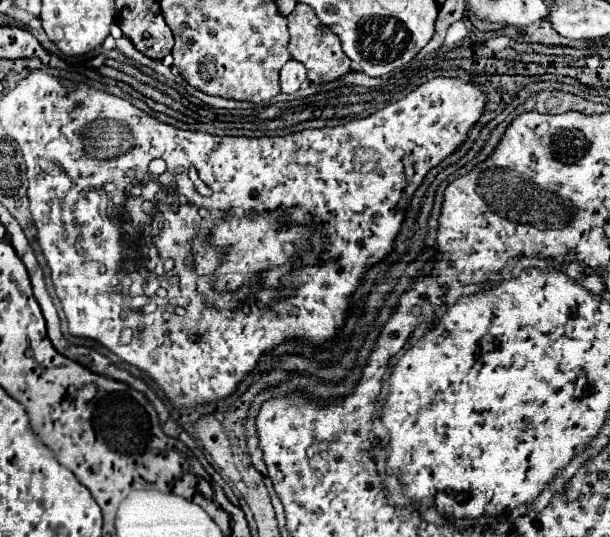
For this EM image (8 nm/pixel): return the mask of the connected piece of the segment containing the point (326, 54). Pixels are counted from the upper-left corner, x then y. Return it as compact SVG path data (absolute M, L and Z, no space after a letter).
M298 3L288 17L288 29L290 29L288 51L294 61L300 61L306 67L306 75L308 75L310 83L336 81L350 71L350 59L344 55L338 35L332 33L330 27L326 27L318 21L312 7Z

